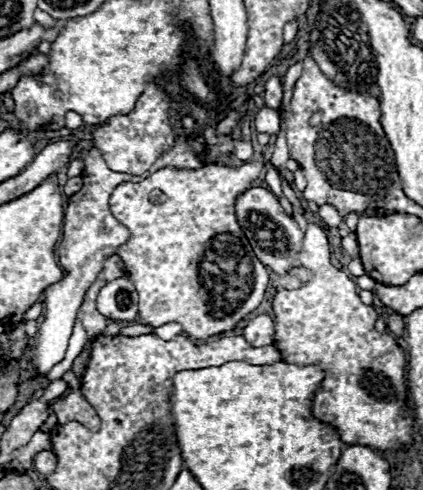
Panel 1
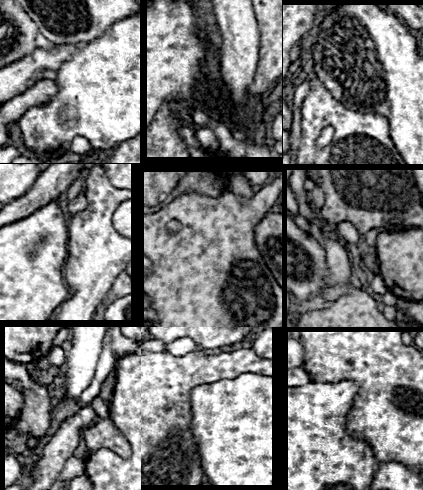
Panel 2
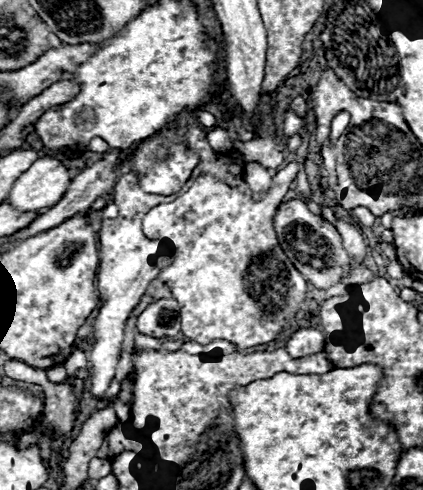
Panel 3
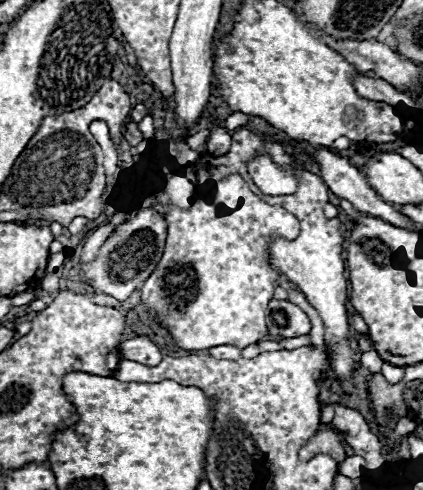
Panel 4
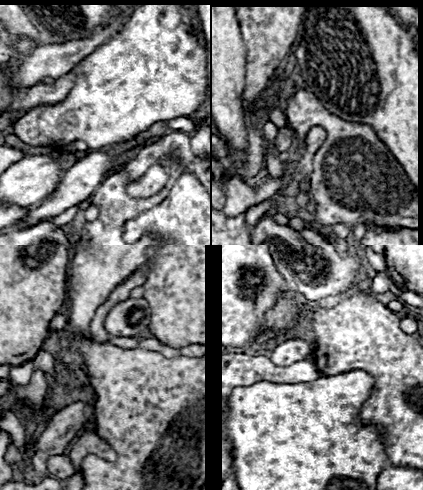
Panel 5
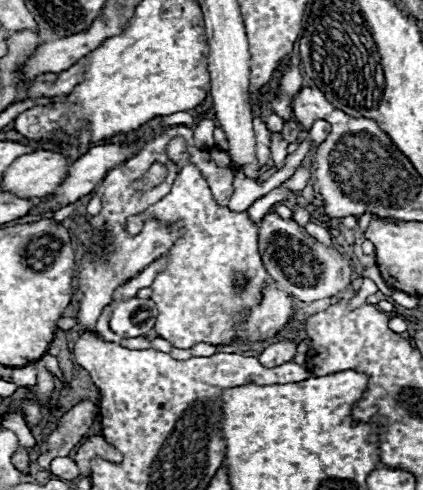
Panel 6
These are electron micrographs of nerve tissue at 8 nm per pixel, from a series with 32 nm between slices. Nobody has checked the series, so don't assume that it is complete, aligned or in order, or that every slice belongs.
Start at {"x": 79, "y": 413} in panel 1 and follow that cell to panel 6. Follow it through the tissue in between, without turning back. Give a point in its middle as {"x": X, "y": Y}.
{"x": 96, "y": 447}

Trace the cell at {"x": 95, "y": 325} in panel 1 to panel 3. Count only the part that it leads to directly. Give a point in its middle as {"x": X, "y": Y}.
{"x": 142, "y": 343}

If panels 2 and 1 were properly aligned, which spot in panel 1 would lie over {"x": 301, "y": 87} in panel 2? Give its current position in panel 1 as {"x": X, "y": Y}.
{"x": 293, "y": 67}

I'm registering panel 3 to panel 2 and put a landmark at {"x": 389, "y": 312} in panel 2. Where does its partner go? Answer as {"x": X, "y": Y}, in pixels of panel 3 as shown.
{"x": 408, "y": 295}

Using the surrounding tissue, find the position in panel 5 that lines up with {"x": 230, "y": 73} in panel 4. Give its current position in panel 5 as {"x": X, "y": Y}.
{"x": 190, "y": 78}

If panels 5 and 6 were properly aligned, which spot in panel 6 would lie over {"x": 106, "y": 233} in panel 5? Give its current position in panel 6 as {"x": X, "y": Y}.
{"x": 108, "y": 228}

